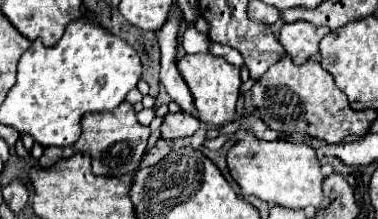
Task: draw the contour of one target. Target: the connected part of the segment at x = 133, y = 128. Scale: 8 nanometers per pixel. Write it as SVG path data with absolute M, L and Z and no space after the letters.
M124 101L112 111L100 111L100 113L84 115L82 117L82 137L78 139L78 143L74 143L70 147L48 147L48 149L44 149L44 153L40 157L40 165L44 169L48 169L48 167L56 165L56 161L68 159L76 151L90 151L90 155L92 155L92 171L96 175L120 177L120 175L136 173L138 165L140 165L142 157L144 157L148 137L150 137L150 127L140 125L138 119L136 119L134 107L128 101Z

